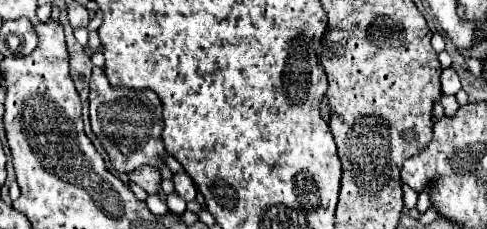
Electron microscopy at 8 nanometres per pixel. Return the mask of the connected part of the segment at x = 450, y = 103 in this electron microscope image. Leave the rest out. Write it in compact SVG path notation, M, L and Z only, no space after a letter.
M442 95L440 103L442 103L444 111L446 111L446 117L454 117L454 115L456 115L456 111L460 109L460 105L458 105L456 97L452 97L452 95Z

